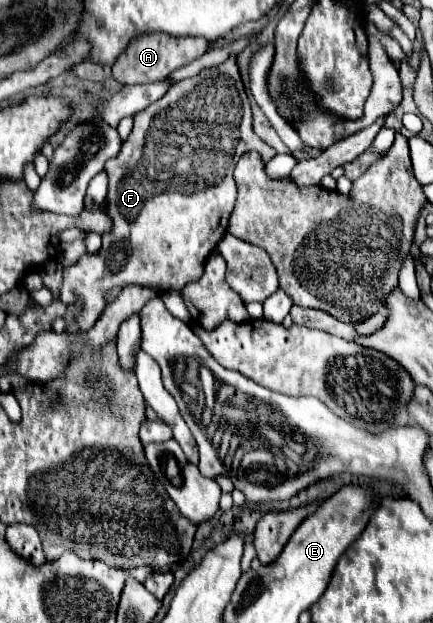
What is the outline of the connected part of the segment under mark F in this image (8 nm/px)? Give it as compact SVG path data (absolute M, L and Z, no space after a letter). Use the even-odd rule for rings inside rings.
M235 55L227 57L219 67L203 69L197 77L171 85L157 103L135 115L135 125L123 143L121 155L105 163L109 173L107 207L113 217L113 231L103 235L103 247L97 255L87 253L75 265L63 269L61 301L79 309L75 321L81 331L89 331L95 325L107 307L105 295L113 287L141 285L159 293L169 293L181 291L187 283L201 279L207 257L227 233L227 221L237 199L233 169L245 151L261 153L265 163L275 155L275 149L253 131L251 105Z

